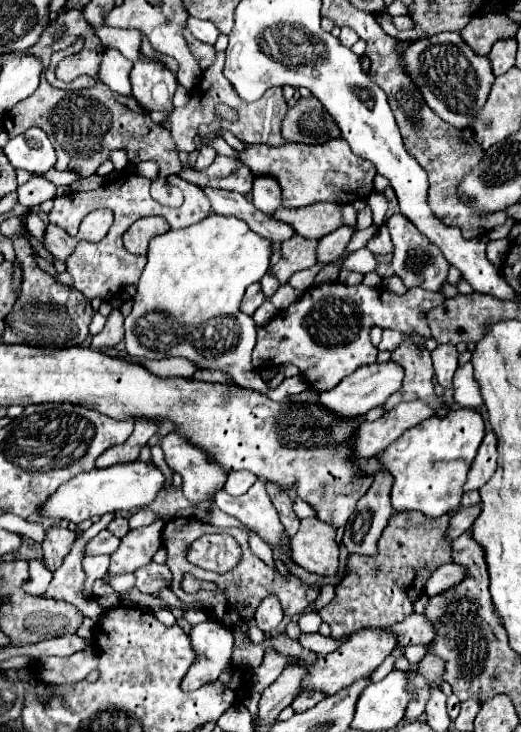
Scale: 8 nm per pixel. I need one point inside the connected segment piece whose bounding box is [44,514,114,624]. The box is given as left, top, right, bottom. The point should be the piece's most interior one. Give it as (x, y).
(68, 584)

